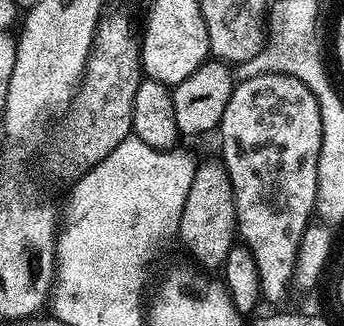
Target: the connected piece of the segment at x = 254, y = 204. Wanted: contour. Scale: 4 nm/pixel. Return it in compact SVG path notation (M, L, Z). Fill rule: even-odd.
M257 73L242 78L244 81L234 86L231 90L231 98L225 107L225 115L221 119L217 133L223 136L223 154L221 160L227 168L229 179L233 183L233 195L235 196L235 210L237 211L237 233L247 249L253 251L253 259L257 262L257 275L261 279L262 300L279 301L287 291L287 285L292 282L295 270L295 259L301 235L307 230L309 222L315 213L315 196L317 195L317 163L321 151L321 111L313 91L305 87L296 77L290 77L284 73Z

